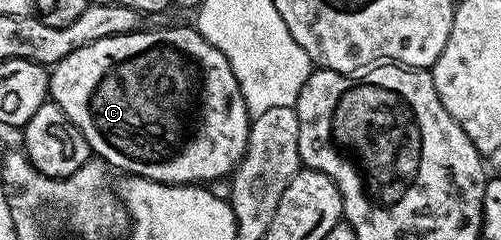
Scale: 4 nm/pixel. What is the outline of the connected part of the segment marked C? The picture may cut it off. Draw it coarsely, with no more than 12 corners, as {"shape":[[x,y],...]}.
{"shape":[[193,25],[68,52],[49,97],[91,151],[214,184],[252,116]]}

